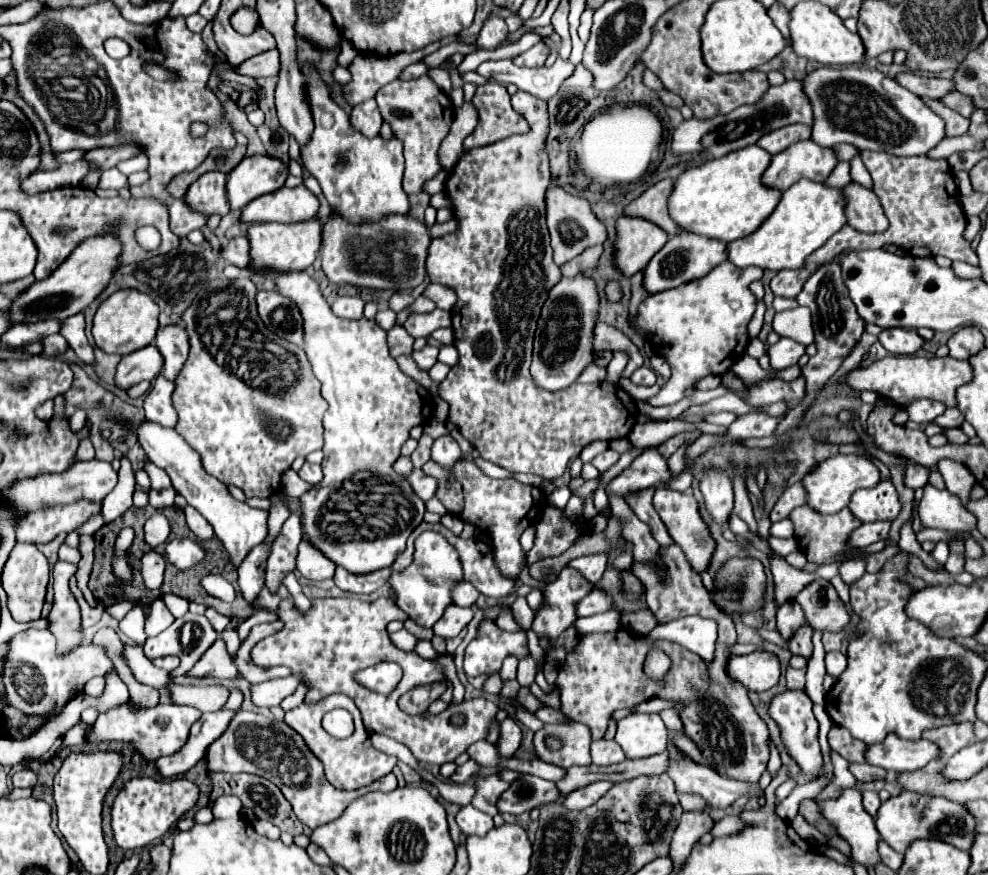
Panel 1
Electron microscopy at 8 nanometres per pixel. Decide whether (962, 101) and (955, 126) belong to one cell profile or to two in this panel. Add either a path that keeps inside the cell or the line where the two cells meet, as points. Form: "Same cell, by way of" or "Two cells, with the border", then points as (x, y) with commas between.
Two cells, with the border (940, 99), (943, 105), (956, 110), (958, 114), (970, 119)

